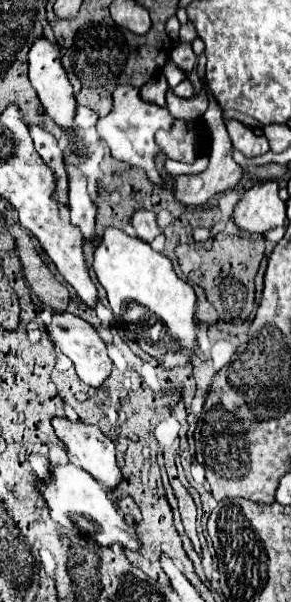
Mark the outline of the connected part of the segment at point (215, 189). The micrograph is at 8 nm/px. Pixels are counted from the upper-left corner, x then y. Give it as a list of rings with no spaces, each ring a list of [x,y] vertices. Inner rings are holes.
[[[209,94],[209,102],[211,104],[209,104],[207,112],[203,114],[203,118],[205,118],[205,122],[207,122],[207,126],[213,134],[213,144],[211,144],[211,154],[209,154],[209,168],[201,174],[193,174],[193,176],[171,176],[171,184],[169,184],[169,190],[171,190],[173,198],[179,204],[183,204],[185,208],[205,208],[217,194],[233,190],[241,182],[243,172],[245,172],[245,168],[231,158],[231,142],[229,142],[229,134],[225,134],[223,112],[215,104],[215,98],[211,94]]]

